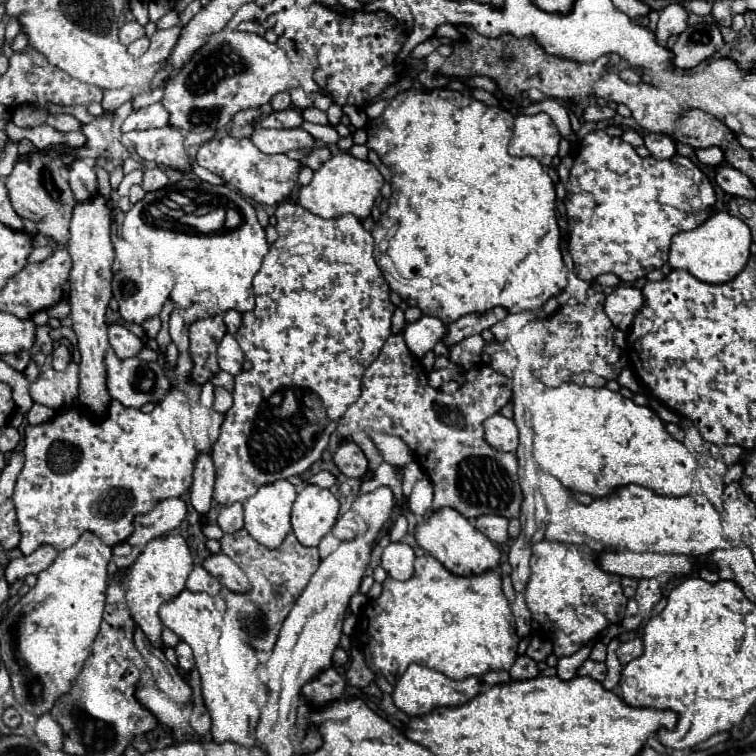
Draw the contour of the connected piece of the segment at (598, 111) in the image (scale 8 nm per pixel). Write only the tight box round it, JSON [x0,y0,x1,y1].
[584,105,616,121]

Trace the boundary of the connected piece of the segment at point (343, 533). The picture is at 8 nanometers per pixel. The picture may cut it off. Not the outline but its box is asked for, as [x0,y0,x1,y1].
[332,511,358,541]

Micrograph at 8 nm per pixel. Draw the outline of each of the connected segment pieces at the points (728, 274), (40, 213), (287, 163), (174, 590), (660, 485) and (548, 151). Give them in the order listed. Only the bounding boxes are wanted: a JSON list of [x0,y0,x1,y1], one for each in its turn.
[[668,211,751,283],[4,149,76,245],[196,137,302,205],[124,535,192,647],[528,383,698,497],[508,113,560,167]]

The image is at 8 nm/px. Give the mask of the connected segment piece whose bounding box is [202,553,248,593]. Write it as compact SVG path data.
M216 553L216 555L210 555L208 559L204 559L202 567L218 577L218 581L228 587L230 591L234 593L246 593L248 591L248 579L246 575L242 573L242 569L224 553Z

